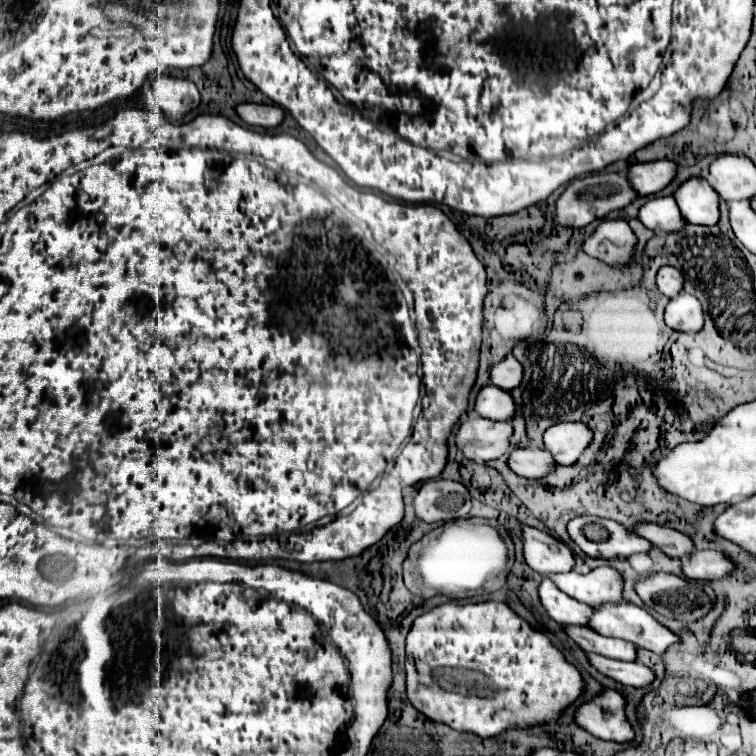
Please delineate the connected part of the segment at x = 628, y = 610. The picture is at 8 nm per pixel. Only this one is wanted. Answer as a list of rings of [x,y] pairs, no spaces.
[[[621,602],[621,604],[603,604],[603,606],[595,606],[595,612],[591,614],[591,628],[603,636],[611,636],[611,638],[623,638],[629,640],[633,644],[637,644],[639,648],[651,650],[655,654],[665,654],[669,646],[675,646],[681,642],[681,638],[671,632],[669,628],[665,628],[663,624],[659,624],[647,610],[631,604],[631,602]]]

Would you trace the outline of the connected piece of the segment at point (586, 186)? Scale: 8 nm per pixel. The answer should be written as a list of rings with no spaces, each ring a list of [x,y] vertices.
[[[599,172],[599,174],[589,174],[585,178],[573,180],[565,192],[557,200],[557,222],[563,226],[571,228],[581,228],[591,224],[597,218],[607,216],[609,212],[623,210],[629,206],[639,194],[631,188],[631,182],[627,180],[625,174],[621,172]]]

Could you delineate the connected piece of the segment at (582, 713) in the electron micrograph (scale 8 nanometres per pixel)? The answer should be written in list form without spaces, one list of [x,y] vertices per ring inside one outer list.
[[[605,690],[601,696],[595,696],[591,702],[583,704],[575,718],[581,728],[591,732],[601,740],[613,740],[627,744],[635,740],[635,732],[625,716],[627,702],[615,690]]]

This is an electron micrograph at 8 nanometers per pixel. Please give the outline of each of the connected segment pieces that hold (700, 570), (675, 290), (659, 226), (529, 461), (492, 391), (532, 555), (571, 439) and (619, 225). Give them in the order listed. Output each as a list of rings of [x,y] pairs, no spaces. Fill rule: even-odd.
[[[697,550],[691,554],[683,572],[691,580],[719,580],[735,570],[735,562],[719,550]]]
[[[663,266],[657,274],[657,286],[669,298],[679,296],[679,292],[683,290],[683,280],[683,274],[673,266]]]
[[[659,196],[649,200],[639,210],[639,220],[655,232],[679,232],[687,226],[673,196]]]
[[[515,450],[509,456],[509,466],[523,478],[543,478],[557,466],[555,458],[547,450]]]
[[[485,386],[475,402],[475,410],[483,418],[491,420],[511,420],[515,416],[515,400],[511,392],[499,388],[499,386]]]
[[[523,526],[523,540],[525,540],[523,548],[525,560],[535,572],[547,576],[547,574],[569,572],[575,566],[573,552],[551,534]]]
[[[561,422],[551,426],[545,436],[545,448],[559,460],[559,464],[575,464],[585,448],[591,444],[593,432],[583,422]]]
[[[603,220],[593,236],[589,236],[583,244],[583,250],[613,266],[613,268],[625,268],[631,264],[637,248],[637,236],[629,228],[627,220]]]

